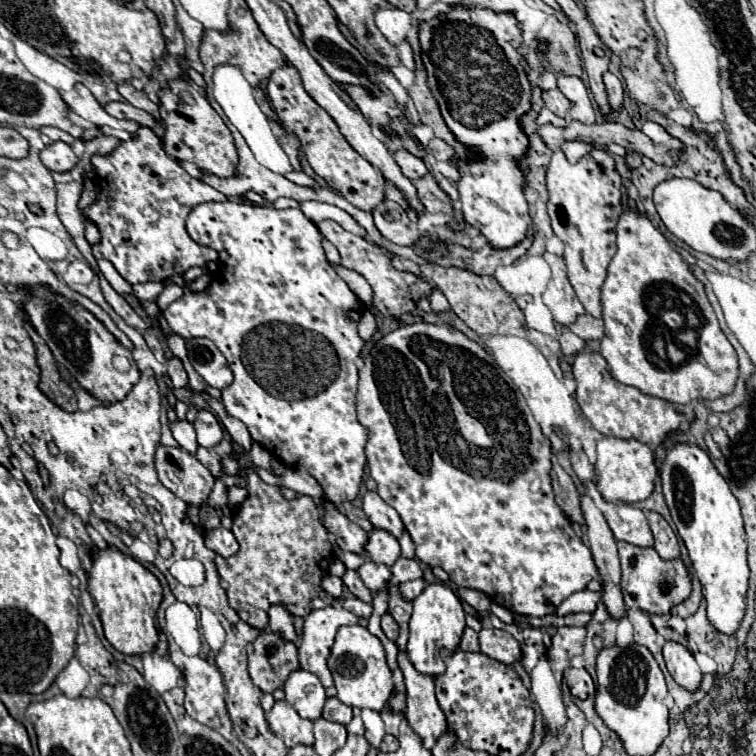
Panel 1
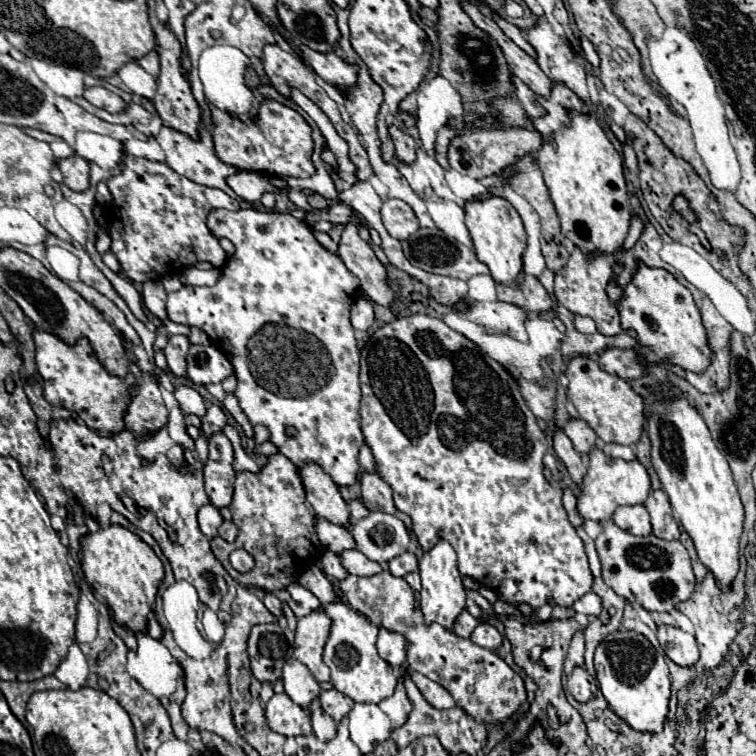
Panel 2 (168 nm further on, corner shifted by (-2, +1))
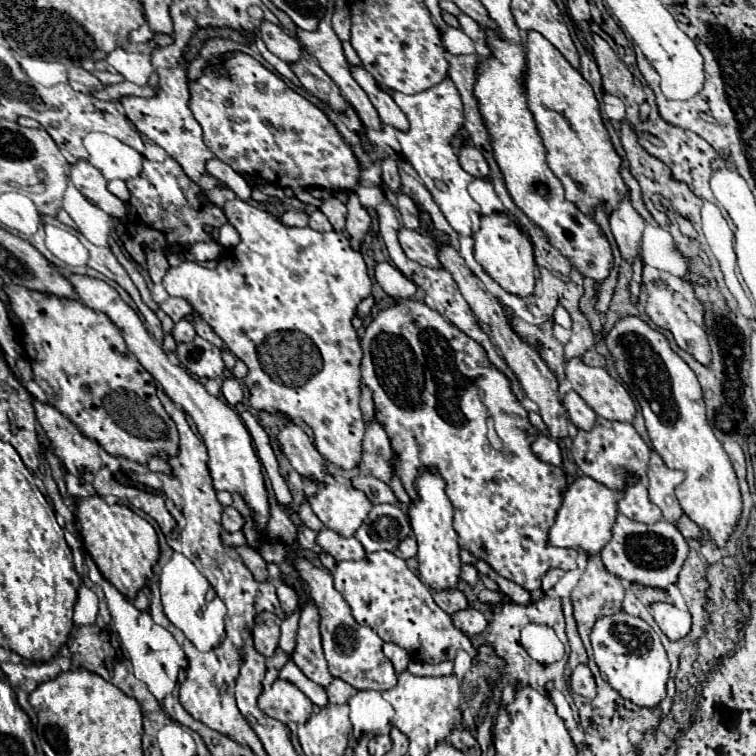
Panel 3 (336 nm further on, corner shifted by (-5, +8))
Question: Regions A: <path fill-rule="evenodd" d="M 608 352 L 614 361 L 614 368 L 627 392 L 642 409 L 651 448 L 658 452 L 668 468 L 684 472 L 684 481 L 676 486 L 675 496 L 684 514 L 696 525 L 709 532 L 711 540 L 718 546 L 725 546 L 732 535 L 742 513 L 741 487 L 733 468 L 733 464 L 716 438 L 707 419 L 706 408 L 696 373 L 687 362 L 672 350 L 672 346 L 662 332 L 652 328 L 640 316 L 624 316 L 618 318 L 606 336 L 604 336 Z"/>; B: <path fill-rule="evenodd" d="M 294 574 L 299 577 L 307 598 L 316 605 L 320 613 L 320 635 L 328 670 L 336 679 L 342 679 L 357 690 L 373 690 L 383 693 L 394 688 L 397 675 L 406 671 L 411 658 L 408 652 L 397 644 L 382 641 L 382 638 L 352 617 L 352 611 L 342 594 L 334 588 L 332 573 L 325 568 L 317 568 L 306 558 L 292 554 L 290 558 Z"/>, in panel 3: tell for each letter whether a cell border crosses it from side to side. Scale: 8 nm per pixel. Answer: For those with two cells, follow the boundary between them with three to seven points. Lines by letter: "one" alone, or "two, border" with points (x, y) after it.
A: one
B: two, border (385, 643), (382, 646), (382, 652), (391, 663), (396, 675)

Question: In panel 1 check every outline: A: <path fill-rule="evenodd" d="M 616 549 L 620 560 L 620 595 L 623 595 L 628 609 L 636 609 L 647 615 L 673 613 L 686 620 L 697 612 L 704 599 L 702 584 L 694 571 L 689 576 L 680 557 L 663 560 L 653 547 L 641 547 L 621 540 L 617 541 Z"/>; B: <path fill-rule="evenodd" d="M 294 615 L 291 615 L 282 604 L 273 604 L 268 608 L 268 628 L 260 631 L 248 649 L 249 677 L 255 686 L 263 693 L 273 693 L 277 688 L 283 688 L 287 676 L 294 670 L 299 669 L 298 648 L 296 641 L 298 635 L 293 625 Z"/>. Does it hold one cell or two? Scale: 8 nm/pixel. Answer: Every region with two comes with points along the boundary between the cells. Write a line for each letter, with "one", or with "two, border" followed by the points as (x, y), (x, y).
A: two, border (690, 576), (691, 591), (684, 600), (672, 609), (673, 612)
B: two, border (268, 628), (282, 636), (295, 643)

